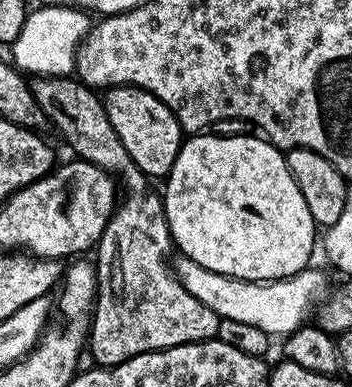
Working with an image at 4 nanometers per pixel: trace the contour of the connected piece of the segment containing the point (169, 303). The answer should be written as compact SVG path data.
M40 76L31 83L31 88L45 119L50 126L52 122L54 129L60 130L69 148L76 153L73 155L118 176L123 190L112 219L94 247L98 293L86 346L92 351L97 367L117 366L151 350L169 350L191 342L213 341L221 319L210 312L202 300L194 300L194 296L190 296L176 279L173 267L164 263L168 253L174 250L164 215L164 199L148 187L148 175L130 160L130 152L126 152L122 140L118 140L110 116L106 116L101 95L72 76Z

